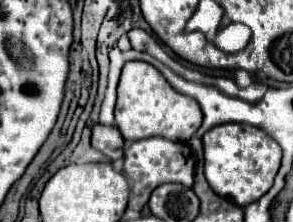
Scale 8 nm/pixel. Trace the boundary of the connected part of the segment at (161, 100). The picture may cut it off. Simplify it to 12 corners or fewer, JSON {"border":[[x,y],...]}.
{"border":[[144,61],[122,67],[116,127],[126,141],[186,143],[200,105]]}

